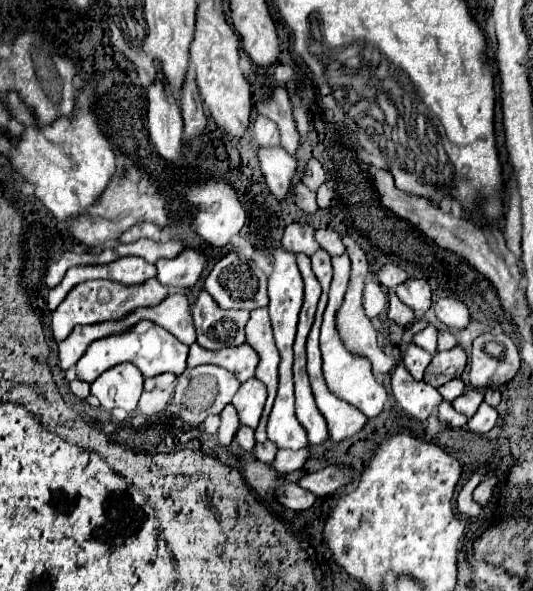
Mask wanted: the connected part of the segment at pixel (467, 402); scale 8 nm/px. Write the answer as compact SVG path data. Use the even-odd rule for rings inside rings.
M468 388L460 398L456 398L456 400L452 402L452 406L454 406L456 412L464 414L464 416L470 420L470 418L476 414L476 410L478 410L478 406L480 406L482 402L484 402L484 394L478 392L478 390Z

